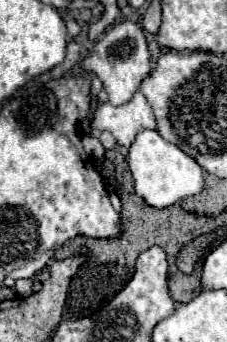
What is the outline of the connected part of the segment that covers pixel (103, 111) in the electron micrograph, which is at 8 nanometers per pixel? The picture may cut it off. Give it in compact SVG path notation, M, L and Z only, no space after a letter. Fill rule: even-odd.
M135 92L135 96L127 104L99 104L91 128L111 132L119 146L129 148L141 130L155 128L155 116L147 98L141 92Z

